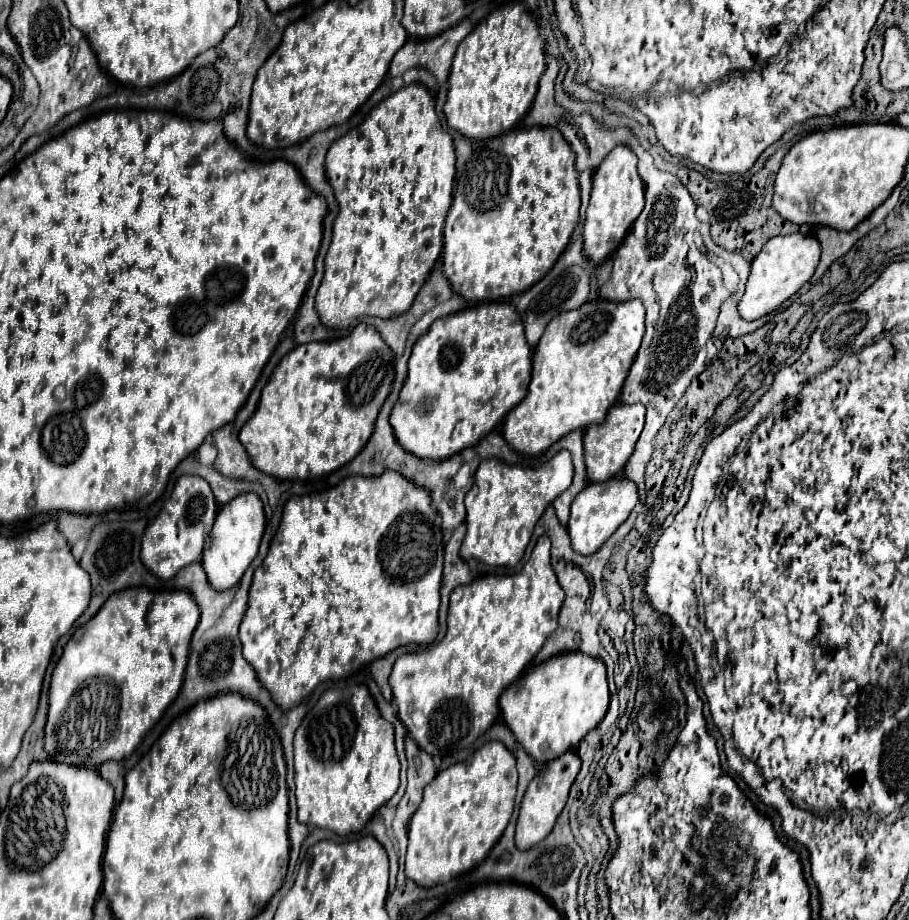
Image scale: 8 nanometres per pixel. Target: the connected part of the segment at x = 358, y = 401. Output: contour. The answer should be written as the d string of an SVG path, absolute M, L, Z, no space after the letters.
M358 324L350 336L334 342L308 342L296 346L276 366L270 382L262 390L260 404L254 416L240 430L240 442L244 444L252 464L278 480L292 478L318 478L330 474L348 464L368 442L376 416L390 392L394 380L394 352L386 348L386 342L372 326Z

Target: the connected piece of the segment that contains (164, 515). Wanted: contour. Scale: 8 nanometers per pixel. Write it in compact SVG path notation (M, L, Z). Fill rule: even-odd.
M182 476L176 482L172 496L166 500L156 520L144 532L142 564L146 564L146 568L154 576L162 580L170 580L178 574L178 570L192 564L194 560L200 560L204 540L212 530L216 512L218 512L218 504L214 500L210 484L206 484L206 480L202 480L200 476Z

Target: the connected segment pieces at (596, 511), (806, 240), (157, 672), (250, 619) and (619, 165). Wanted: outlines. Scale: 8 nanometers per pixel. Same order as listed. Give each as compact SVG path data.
M610 478L602 484L588 482L586 488L574 498L572 512L568 520L568 534L572 540L572 548L580 554L594 554L622 522L630 516L634 506L638 504L636 484L628 478Z
M786 234L770 238L750 264L750 276L746 282L744 296L738 302L738 314L744 320L756 320L782 306L782 302L786 302L804 282L812 278L818 260L820 260L820 248L814 236Z
M128 588L110 596L98 614L74 632L52 672L50 710L44 728L44 750L48 756L54 762L94 770L102 762L128 758L178 696L198 616L198 604L186 590L158 594L148 588Z
M384 472L376 478L364 478L364 476L350 476L342 480L332 490L312 494L312 496L294 496L286 502L282 522L270 542L270 552L264 558L262 566L254 572L252 588L250 588L250 600L248 610L240 624L240 642L244 648L244 658L252 664L256 670L256 676L260 684L270 692L272 700L282 708L290 710L298 706L318 684L324 680L344 678L358 668L374 662L376 658L386 656L388 652L396 650L398 646L406 644L432 644L438 636L438 606L440 606L440 582L442 582L442 530L438 524L438 512L432 506L428 490L414 486L398 472Z
M616 146L592 176L592 196L584 220L584 254L596 264L616 252L618 244L644 208L644 184L636 172L636 164L638 158L630 148Z

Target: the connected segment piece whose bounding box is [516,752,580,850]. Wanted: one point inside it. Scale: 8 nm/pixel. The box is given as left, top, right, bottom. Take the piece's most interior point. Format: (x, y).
(547, 794)

